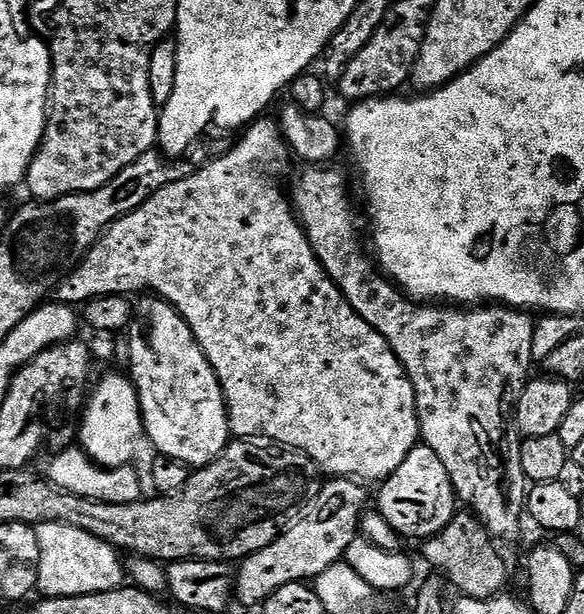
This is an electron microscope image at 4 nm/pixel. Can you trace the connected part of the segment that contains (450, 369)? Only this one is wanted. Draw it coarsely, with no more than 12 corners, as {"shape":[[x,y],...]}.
{"shape":[[300,175],[326,273],[416,390],[423,446],[493,540],[530,490],[536,323],[425,305],[364,252],[348,179]]}

